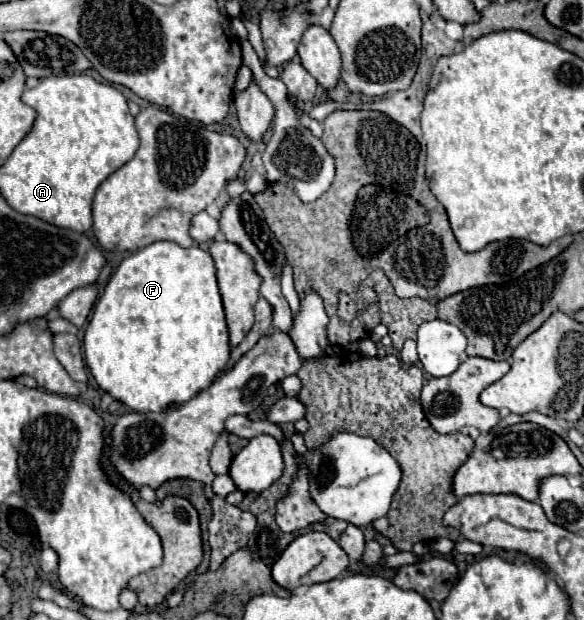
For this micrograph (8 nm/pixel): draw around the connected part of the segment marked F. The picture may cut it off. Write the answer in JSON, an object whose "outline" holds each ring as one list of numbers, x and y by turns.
{"outline":[[155,241,143,249,137,249,135,253,127,255,117,271,111,275,109,283,105,285,105,291,103,295,99,297,95,309,93,309,93,315,91,315,91,321,85,329,85,339,83,339,83,349,85,349,85,361,89,365,89,371,91,375,95,377,97,385,107,391,109,395,113,395,117,401,125,403,129,409,133,411,141,411,141,413,147,413,147,411,165,411,167,407,171,405,181,405,185,401,189,401,191,397,195,397,199,391,207,389,213,379,217,377,217,371,223,369,229,361,229,355,231,355,231,343,229,343,229,331,227,331,227,321,225,321,225,311,223,311,223,303,221,303,221,295,219,295,219,287,217,287,217,277,215,277,215,263,213,263,213,257,203,251,201,247,193,245,193,247,181,247,173,241]]}

